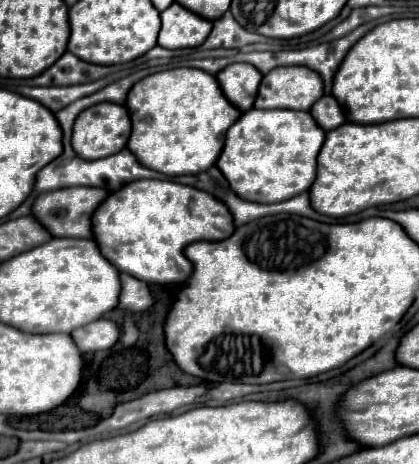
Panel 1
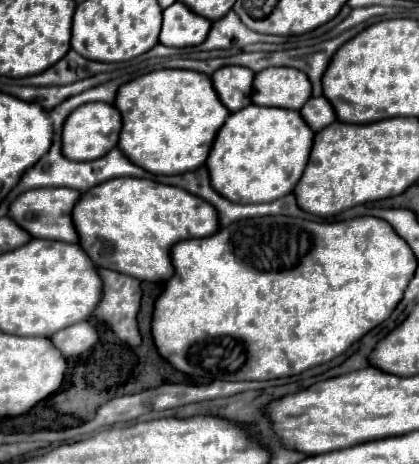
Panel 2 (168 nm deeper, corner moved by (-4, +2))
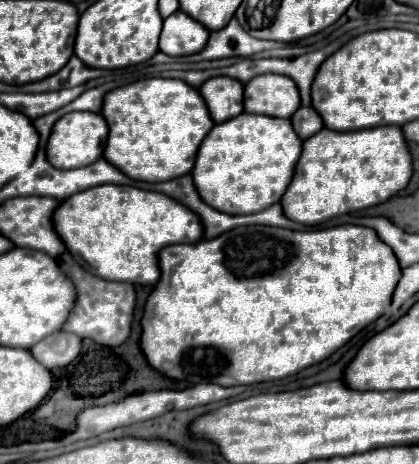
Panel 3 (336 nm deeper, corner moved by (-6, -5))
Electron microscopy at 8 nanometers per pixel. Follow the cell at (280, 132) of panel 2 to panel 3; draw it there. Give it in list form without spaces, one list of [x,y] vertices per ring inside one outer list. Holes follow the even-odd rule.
[[[242,112],[236,118],[216,124],[202,140],[196,152],[192,180],[200,198],[208,206],[226,214],[254,214],[276,204],[282,198],[286,184],[290,184],[290,172],[294,172],[294,160],[298,160],[298,148],[302,148],[302,140],[294,136],[294,128],[290,128],[288,120]]]

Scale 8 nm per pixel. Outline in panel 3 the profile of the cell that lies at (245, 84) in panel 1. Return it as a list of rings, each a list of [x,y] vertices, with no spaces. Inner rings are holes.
[[[216,76],[206,80],[200,88],[198,88],[200,96],[204,98],[210,116],[216,124],[226,122],[238,114],[242,114],[244,106],[242,106],[242,92],[244,86],[242,82],[228,78],[228,76]]]

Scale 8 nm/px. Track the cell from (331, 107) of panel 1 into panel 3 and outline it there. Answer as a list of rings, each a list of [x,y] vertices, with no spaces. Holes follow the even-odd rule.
[[[298,108],[292,114],[290,122],[292,122],[292,128],[300,140],[310,138],[314,132],[320,132],[324,128],[324,122],[314,108]]]

